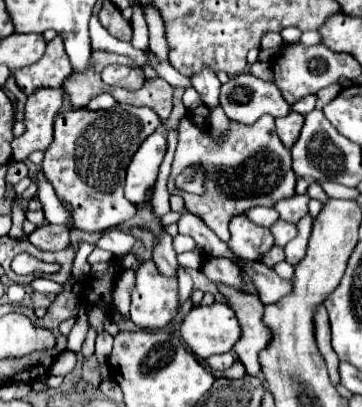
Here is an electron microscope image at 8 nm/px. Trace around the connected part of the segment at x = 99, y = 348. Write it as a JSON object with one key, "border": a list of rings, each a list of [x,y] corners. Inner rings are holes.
{"border":[[[99,333],[97,343],[95,343],[95,357],[101,363],[105,363],[109,353],[111,353],[111,347],[113,347],[113,337],[109,333]]]}

